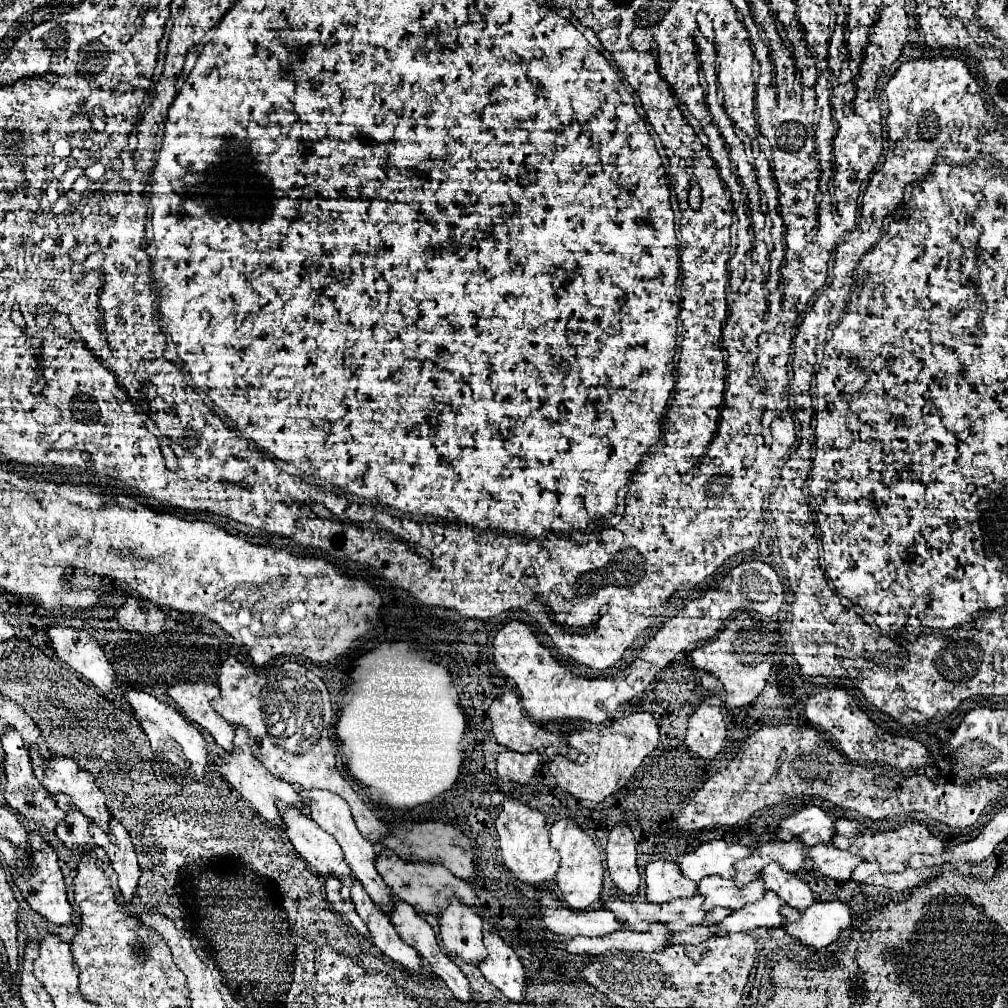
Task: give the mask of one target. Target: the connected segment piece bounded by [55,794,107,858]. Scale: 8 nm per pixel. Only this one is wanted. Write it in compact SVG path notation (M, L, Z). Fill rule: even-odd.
M57 794L55 802L61 810L65 810L65 818L59 822L59 826L55 828L59 840L67 846L67 848L85 848L85 850L93 850L97 852L99 858L107 858L103 854L103 850L99 850L89 834L89 820L87 816L83 816L77 806L71 802L71 798L67 798L65 794Z

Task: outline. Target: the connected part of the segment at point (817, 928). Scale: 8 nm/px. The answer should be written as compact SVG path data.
M815 902L805 910L781 906L785 932L803 946L825 948L839 938L839 932L851 926L851 910L843 902Z

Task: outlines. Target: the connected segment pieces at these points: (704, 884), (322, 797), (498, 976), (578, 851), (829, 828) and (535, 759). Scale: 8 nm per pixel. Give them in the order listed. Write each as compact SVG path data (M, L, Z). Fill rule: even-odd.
M707 876L697 884L697 892L705 896L703 910L711 910L715 906L729 908L729 910L739 910L749 902L757 902L765 894L763 880L757 878L755 882L747 884L745 888L737 888L733 880L725 880L721 876Z
M299 788L299 794L305 800L305 814L309 818L313 818L325 832L329 832L331 836L335 836L335 840L339 842L339 846L341 846L341 850L345 854L347 864L351 866L353 876L363 884L363 888L371 896L371 900L377 902L377 906L383 912L389 914L391 912L391 890L383 882L383 878L377 874L375 864L373 864L373 860L375 860L373 844L367 838L363 838L359 834L359 830L355 828L355 822L353 822L353 816L351 816L351 810L349 810L347 802L341 796L337 796L333 792L327 792L327 790L303 790L303 788Z
M483 932L483 942L487 946L487 958L483 958L477 968L509 1000L521 1002L525 992L525 970L517 954L499 938L499 934Z
M561 818L551 826L551 846L561 854L561 866L557 870L557 886L561 890L567 908L571 910L587 910L599 902L601 896L601 878L603 878L603 864L601 852L591 836L571 818Z
M807 806L795 812L793 816L781 820L781 824L775 830L775 840L793 840L799 838L803 844L817 846L817 844L827 844L833 840L835 834L835 818L825 814L819 806Z
M503 750L497 758L497 774L519 784L529 784L539 766L539 754L519 754L513 750Z

